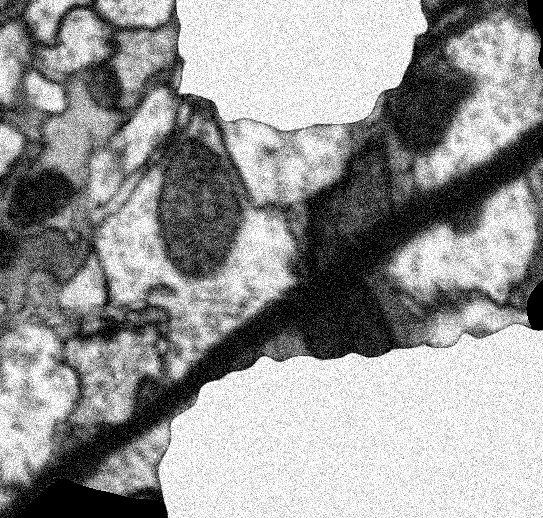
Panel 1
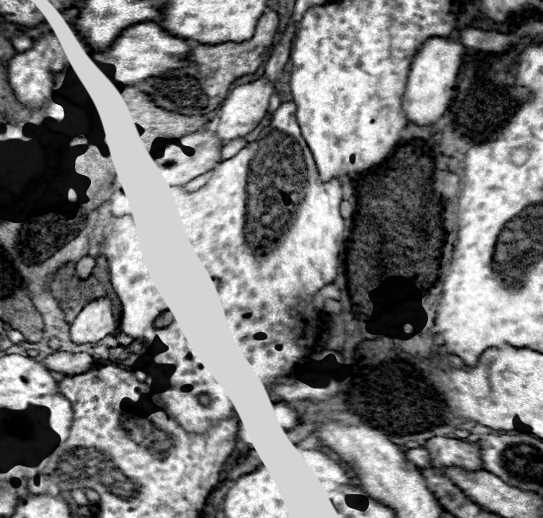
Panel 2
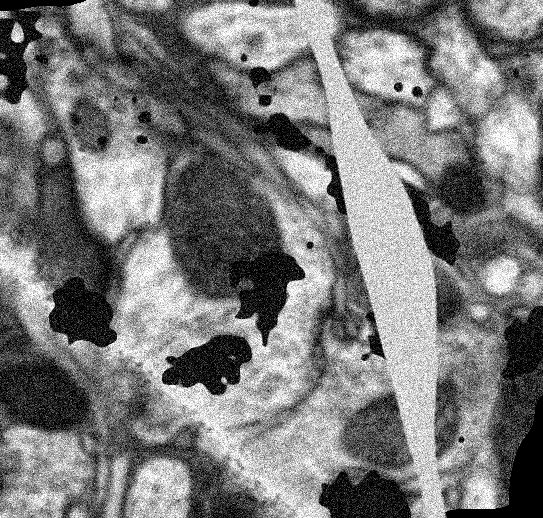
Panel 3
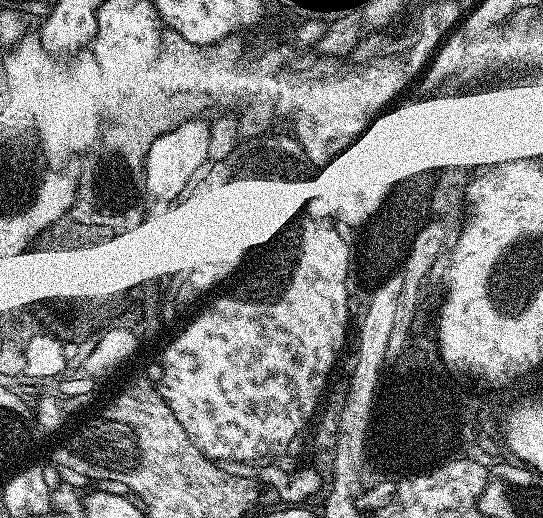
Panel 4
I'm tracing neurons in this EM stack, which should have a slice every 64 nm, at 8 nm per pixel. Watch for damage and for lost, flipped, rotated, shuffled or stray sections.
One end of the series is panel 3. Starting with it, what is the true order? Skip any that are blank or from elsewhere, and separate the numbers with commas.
3, 4, 1, 2

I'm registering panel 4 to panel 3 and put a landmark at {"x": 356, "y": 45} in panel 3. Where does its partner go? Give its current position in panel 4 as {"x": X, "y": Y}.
{"x": 147, "y": 14}

